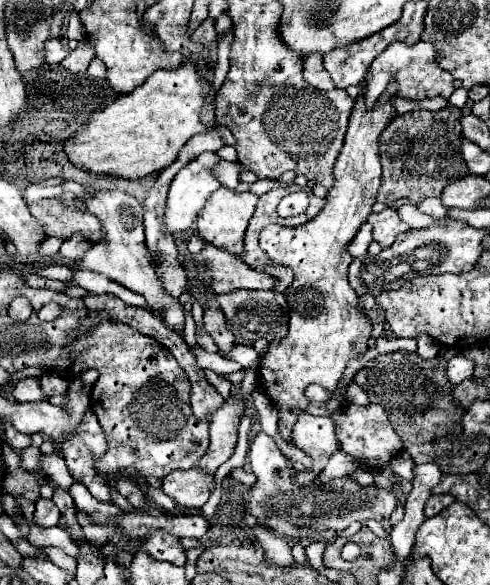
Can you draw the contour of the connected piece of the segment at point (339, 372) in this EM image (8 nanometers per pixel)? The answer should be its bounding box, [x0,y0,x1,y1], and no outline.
[258,84,396,442]

